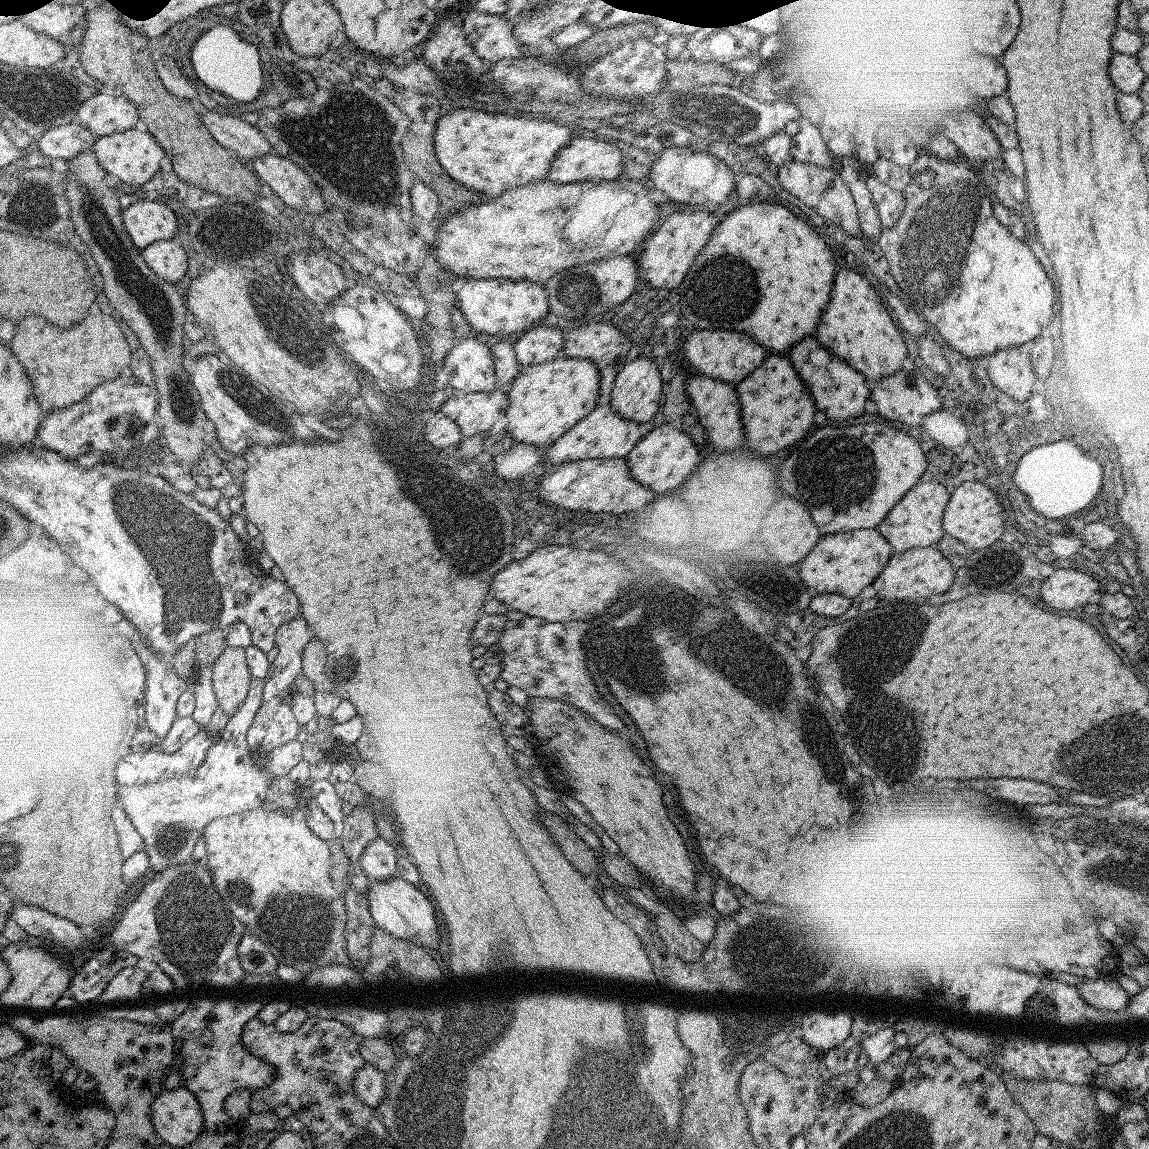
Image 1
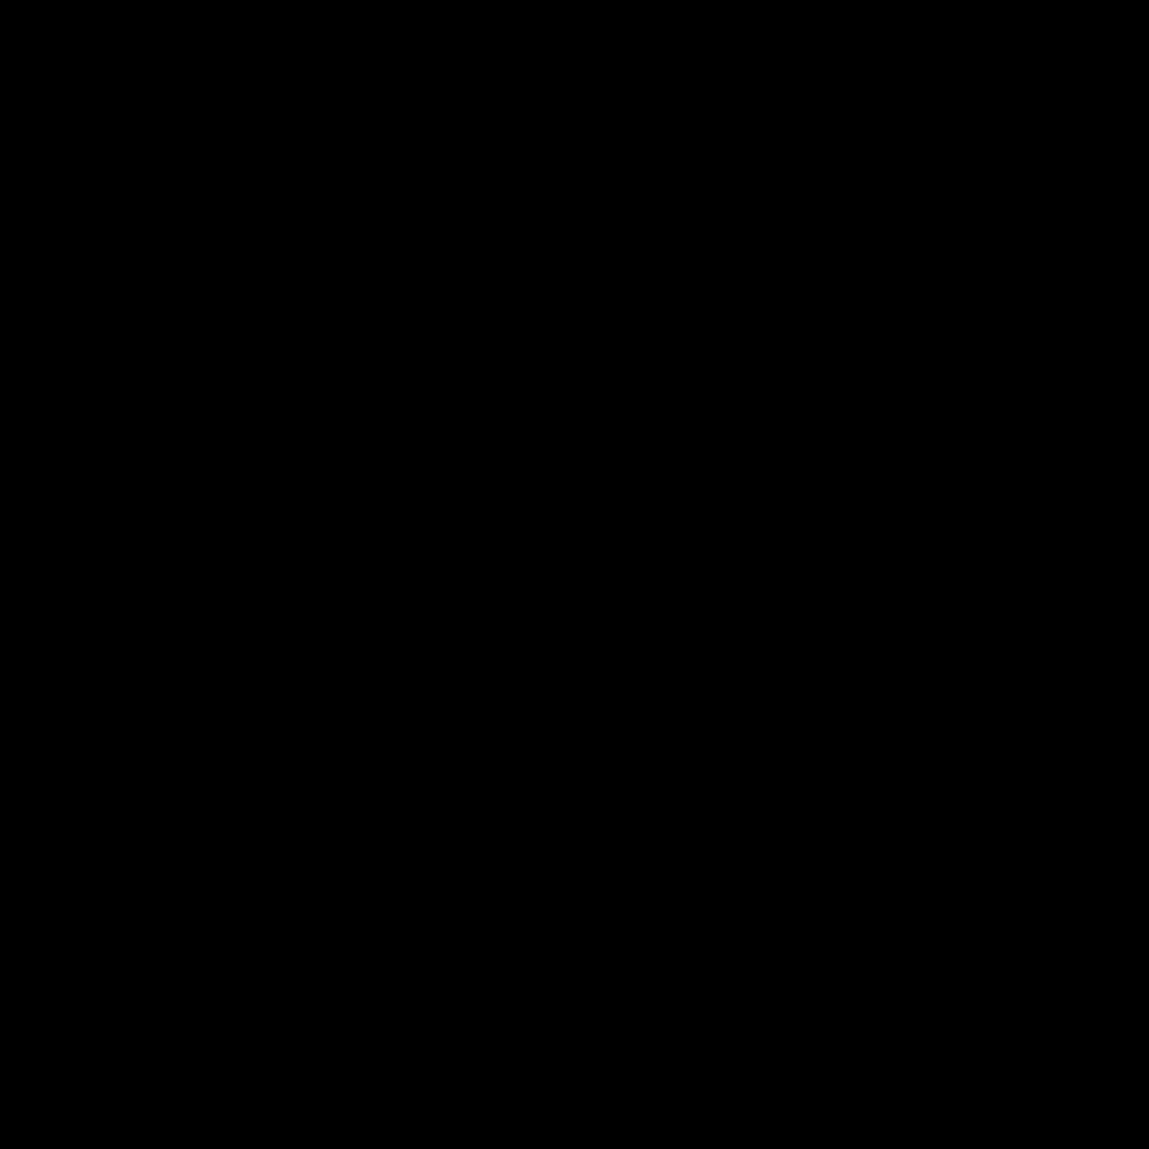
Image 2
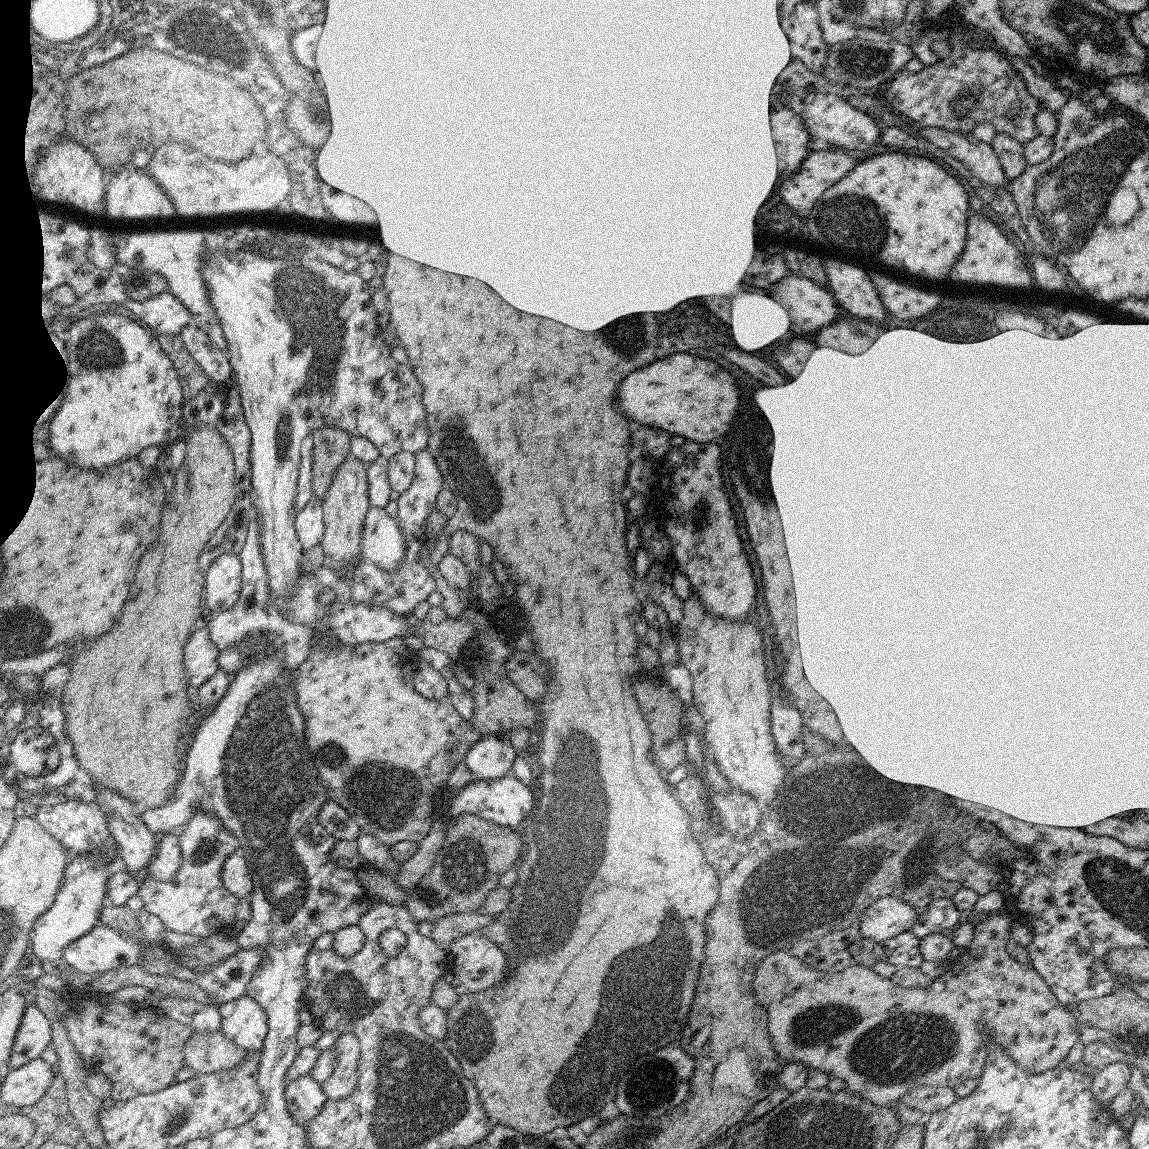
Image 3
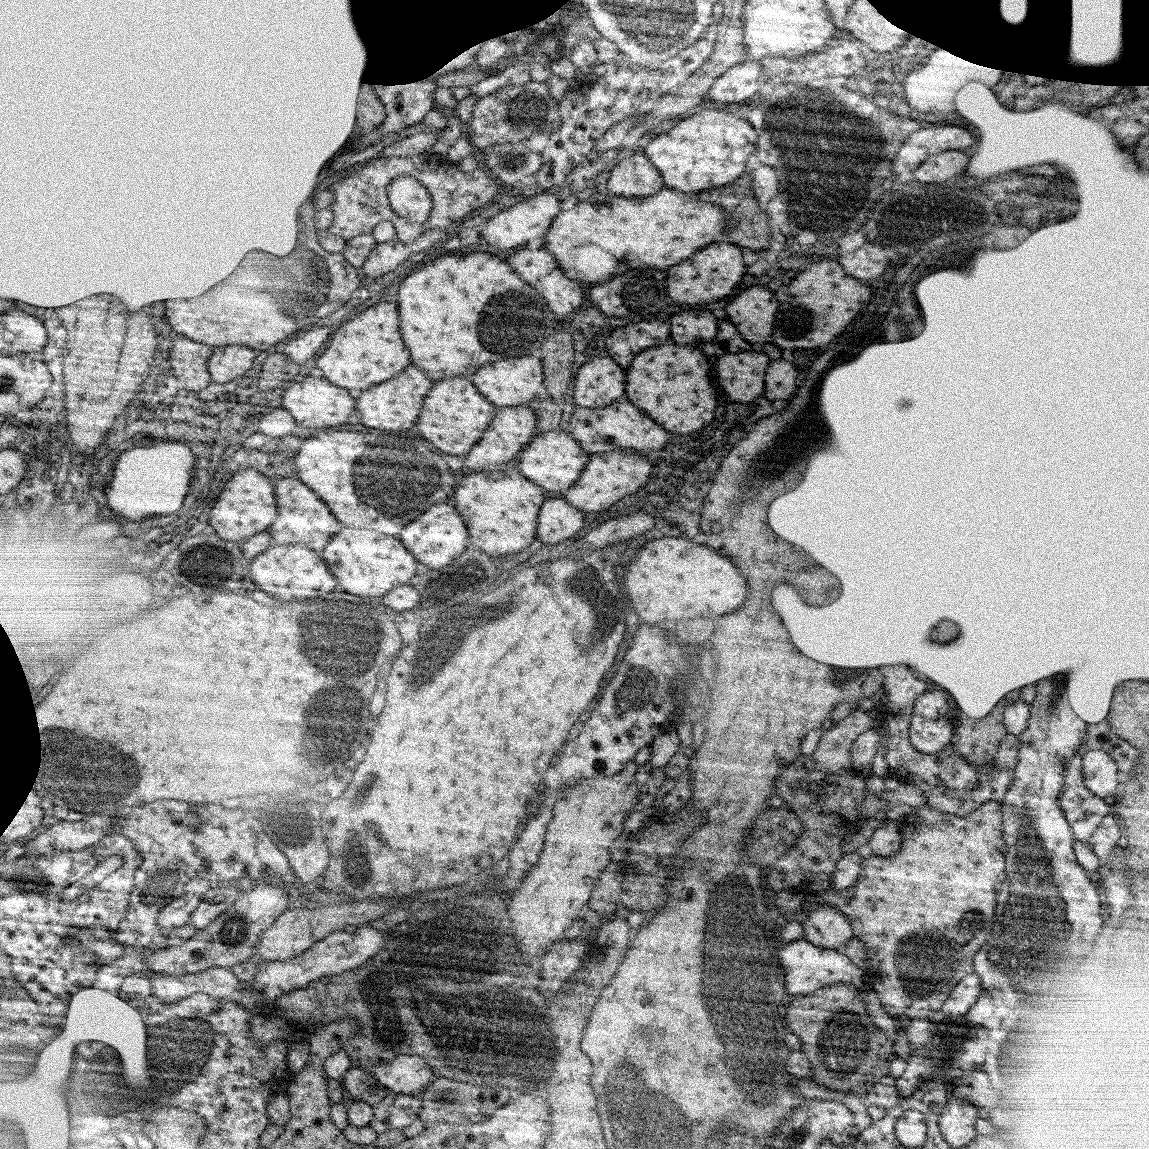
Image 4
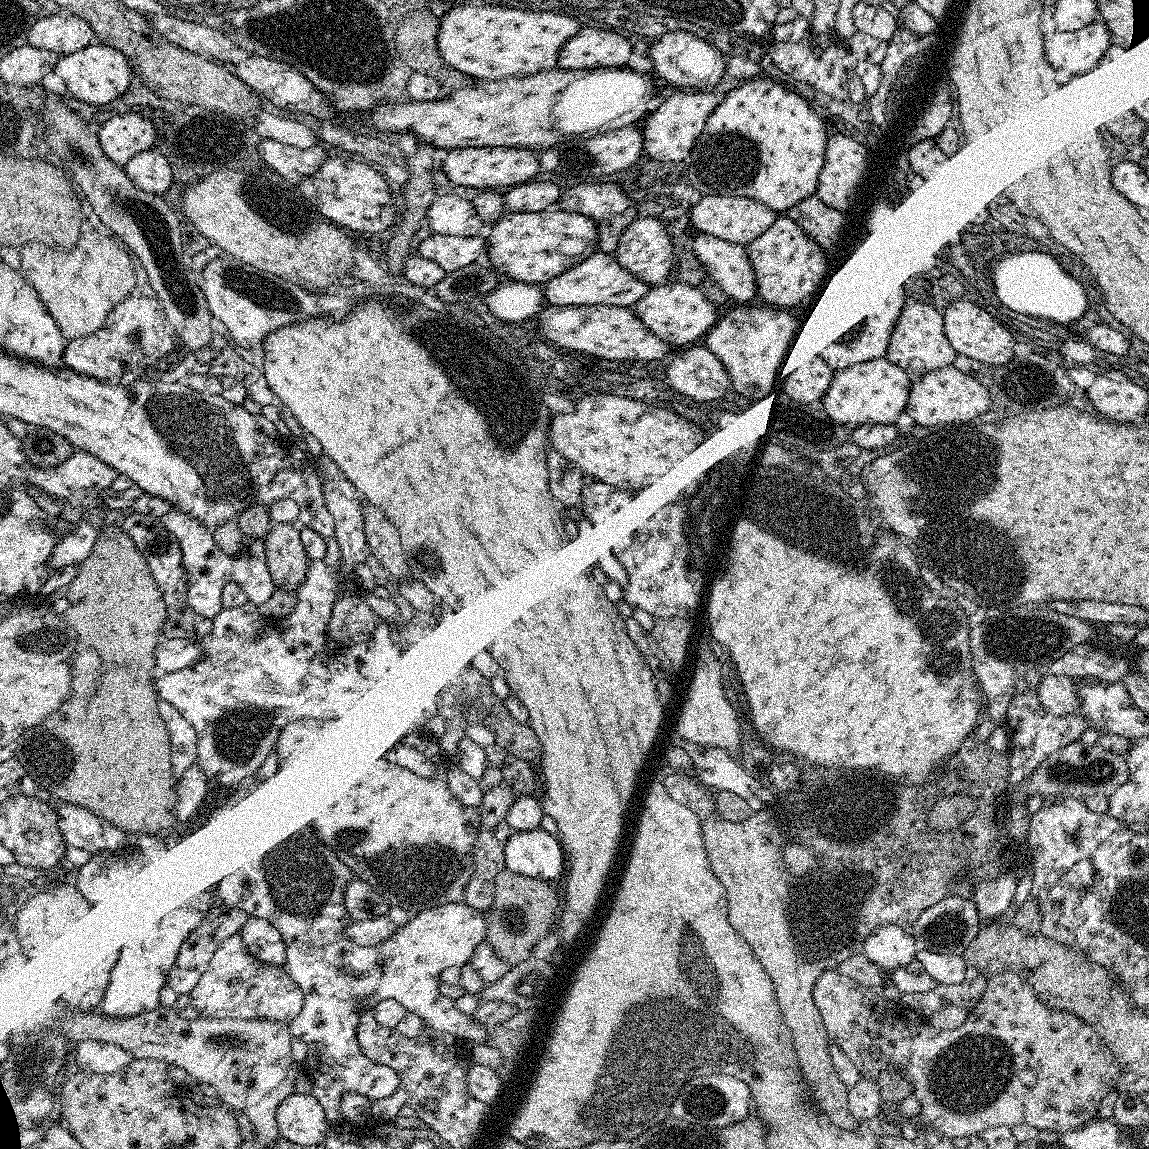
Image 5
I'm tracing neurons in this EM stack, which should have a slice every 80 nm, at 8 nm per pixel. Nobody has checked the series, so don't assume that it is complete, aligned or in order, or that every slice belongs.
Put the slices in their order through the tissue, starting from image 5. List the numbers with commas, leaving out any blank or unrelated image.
5, 1, 3, 4

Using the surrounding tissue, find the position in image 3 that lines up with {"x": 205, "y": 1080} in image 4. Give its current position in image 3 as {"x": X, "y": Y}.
{"x": 1098, "y": 916}

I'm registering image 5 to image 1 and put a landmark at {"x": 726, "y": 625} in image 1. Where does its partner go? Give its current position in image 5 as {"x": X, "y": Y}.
{"x": 765, "y": 472}

